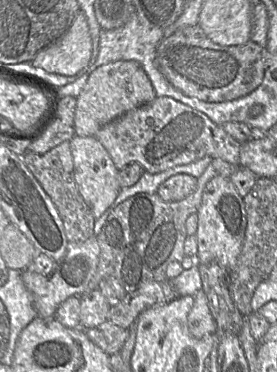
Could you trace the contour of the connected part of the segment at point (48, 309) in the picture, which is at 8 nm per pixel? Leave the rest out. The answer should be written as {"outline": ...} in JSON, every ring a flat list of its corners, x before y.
{"outline":[[97,236,84,242,68,242,65,254,55,262,55,268,48,276,29,270,23,270,22,280,33,296,33,306,41,318,54,318,59,306,71,296,81,296,88,290,88,285,96,273,100,248]]}

